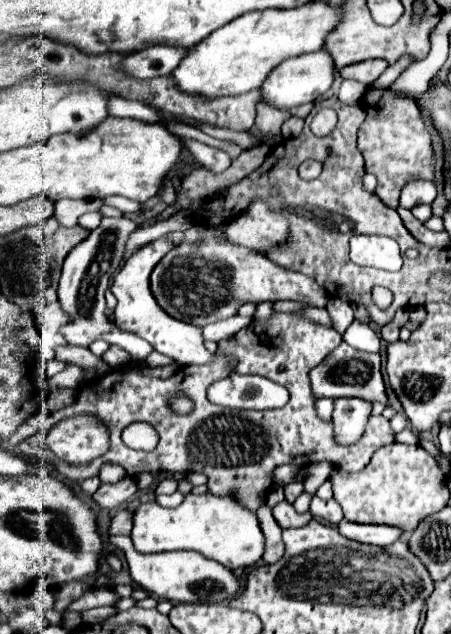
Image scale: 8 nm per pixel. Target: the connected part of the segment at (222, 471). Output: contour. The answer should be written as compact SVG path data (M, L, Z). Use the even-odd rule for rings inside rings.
M274 312L268 320L252 320L248 328L242 328L236 336L218 342L218 350L238 358L238 374L258 374L276 384L282 384L290 392L286 406L278 410L230 410L216 406L208 400L206 390L212 382L226 378L230 368L224 360L214 360L204 366L182 366L170 380L160 380L146 376L144 372L128 366L126 370L116 370L120 376L118 382L104 392L104 376L100 380L80 386L76 402L48 414L44 430L54 426L58 420L76 416L80 412L92 412L102 420L108 420L112 426L112 450L104 454L110 464L118 464L126 470L128 476L140 472L202 472L208 482L208 492L214 496L230 496L242 508L256 512L266 504L268 490L274 486L274 470L284 464L308 466L318 460L332 460L334 467L344 471L363 470L372 454L393 443L394 431L384 416L372 416L368 420L366 432L358 443L351 446L336 446L332 438L332 422L326 424L316 416L314 396L310 390L308 372L320 364L332 348L342 342L342 334L332 328L314 324L310 320L298 318L296 314ZM284 366L284 370L280 370ZM176 390L186 392L196 408L188 416L172 414L166 406L166 400ZM132 422L148 422L160 434L160 442L152 452L128 448L120 434Z

